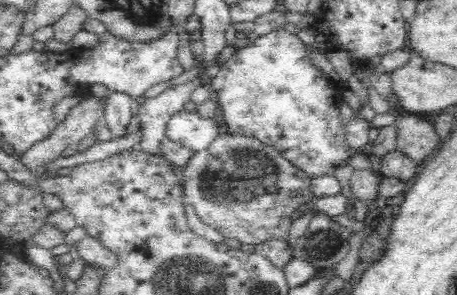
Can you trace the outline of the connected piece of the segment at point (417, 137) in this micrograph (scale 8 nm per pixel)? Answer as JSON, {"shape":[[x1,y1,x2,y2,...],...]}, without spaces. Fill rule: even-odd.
{"shape":[[408,113,396,116,395,149,411,161,422,165,441,146,433,125,428,118]]}

